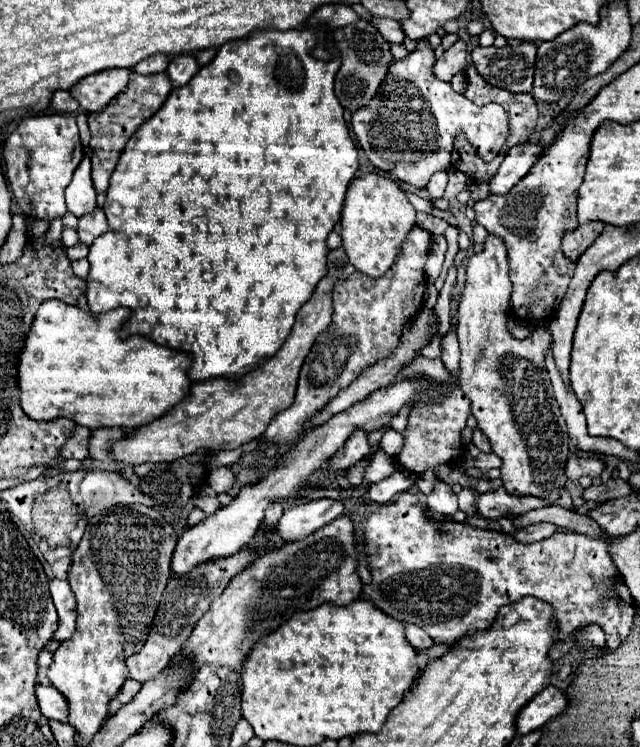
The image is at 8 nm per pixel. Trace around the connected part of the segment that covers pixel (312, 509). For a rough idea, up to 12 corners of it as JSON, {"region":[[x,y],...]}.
{"region":[[331,498],[285,508],[277,530],[293,542],[333,522],[345,504]]}

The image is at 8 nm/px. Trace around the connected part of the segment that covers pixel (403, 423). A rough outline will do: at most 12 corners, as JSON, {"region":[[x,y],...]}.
{"region":[[410,406],[391,421],[390,427],[403,432],[407,426]]}

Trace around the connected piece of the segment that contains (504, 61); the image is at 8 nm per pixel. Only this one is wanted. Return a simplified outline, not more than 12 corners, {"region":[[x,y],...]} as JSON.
{"region":[[533,42],[475,46],[481,76],[509,92],[533,90]]}

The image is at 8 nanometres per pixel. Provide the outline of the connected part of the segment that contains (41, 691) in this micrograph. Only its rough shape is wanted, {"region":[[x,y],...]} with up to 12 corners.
{"region":[[37,686],[45,718],[67,722],[69,702],[55,686]]}

